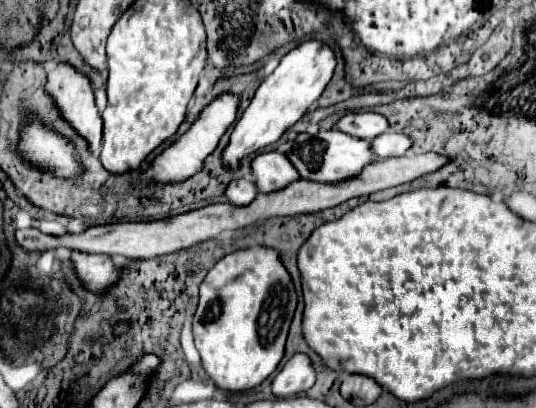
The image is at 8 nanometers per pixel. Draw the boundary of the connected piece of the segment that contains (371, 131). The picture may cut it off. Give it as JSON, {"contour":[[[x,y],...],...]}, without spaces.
{"contour":[[[347,112],[337,120],[337,130],[361,138],[361,140],[373,140],[373,136],[379,136],[387,130],[387,120],[381,114],[375,112]]]}

